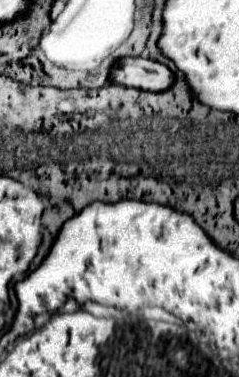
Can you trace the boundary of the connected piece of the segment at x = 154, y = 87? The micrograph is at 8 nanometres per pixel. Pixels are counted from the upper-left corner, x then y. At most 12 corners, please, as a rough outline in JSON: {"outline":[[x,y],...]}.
{"outline":[[123,58],[111,76],[149,92],[175,82],[165,64],[151,58]]}

